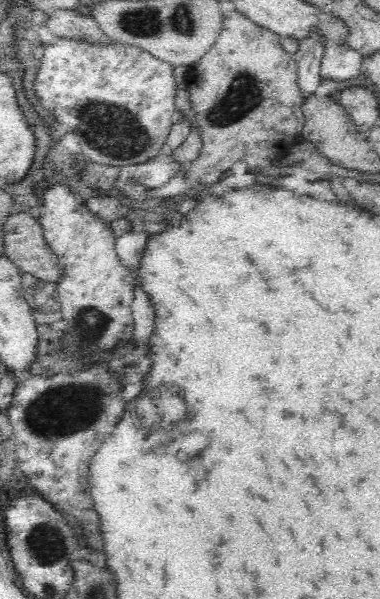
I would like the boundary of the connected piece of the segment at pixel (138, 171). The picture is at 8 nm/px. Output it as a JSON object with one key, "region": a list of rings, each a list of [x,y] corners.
{"region":[[[166,150],[142,164],[119,167],[119,169],[121,173],[115,184],[118,191],[128,185],[142,185],[146,189],[160,188],[177,172],[184,172],[182,163]]]}

